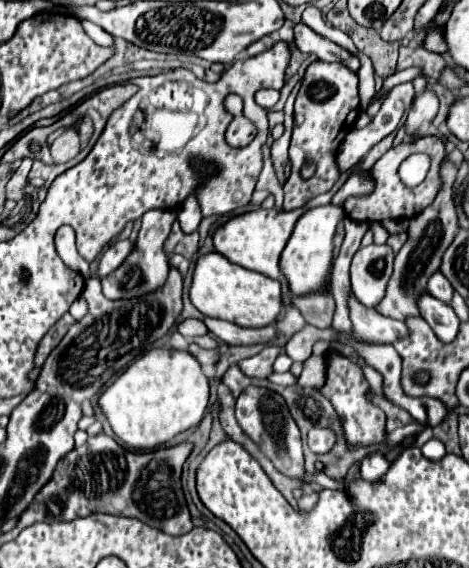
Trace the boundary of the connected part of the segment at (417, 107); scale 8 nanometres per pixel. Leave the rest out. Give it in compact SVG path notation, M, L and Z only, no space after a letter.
M425 88L421 94L415 96L415 102L413 102L411 108L409 108L407 124L405 124L407 132L409 132L409 134L415 134L425 120L433 120L433 118L435 118L437 110L439 110L437 94L435 94L433 90Z

